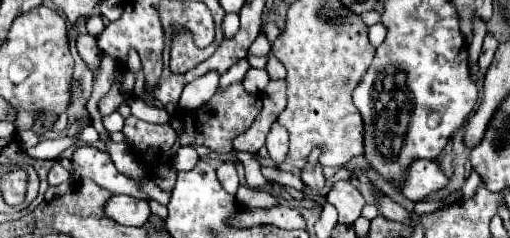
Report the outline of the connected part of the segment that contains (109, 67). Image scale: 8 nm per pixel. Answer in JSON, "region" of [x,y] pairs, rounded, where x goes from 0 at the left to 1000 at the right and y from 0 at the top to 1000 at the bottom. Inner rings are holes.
{"region":[[[212,231],[200,239],[192,307],[182,332],[180,395],[169,441],[173,475],[182,496],[180,525],[196,563],[196,588],[202,597],[214,592],[216,576],[202,529],[192,433],[218,374],[224,332],[231,315],[231,290],[229,269],[218,248],[218,239]]]}

